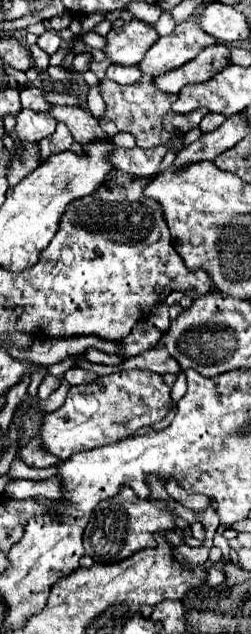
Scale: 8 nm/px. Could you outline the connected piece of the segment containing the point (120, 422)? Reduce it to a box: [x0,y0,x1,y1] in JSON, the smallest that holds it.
[37,369,171,459]

